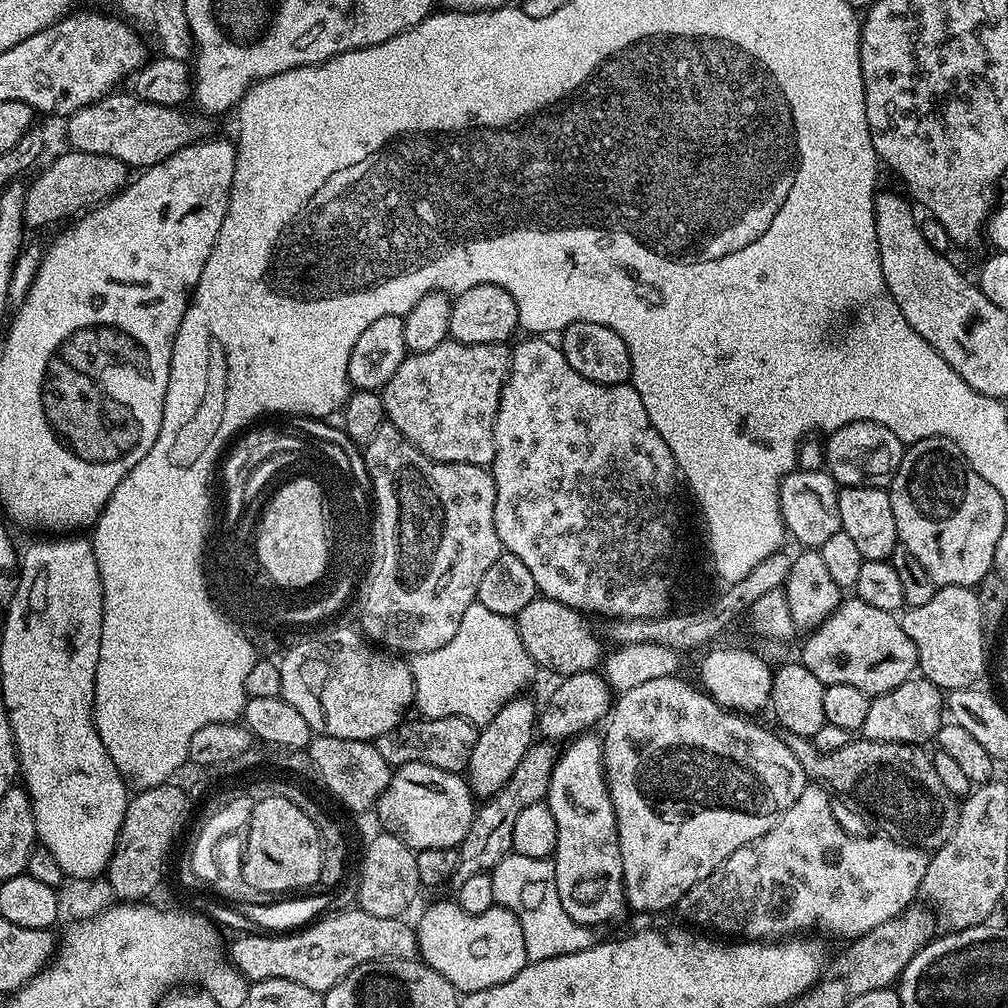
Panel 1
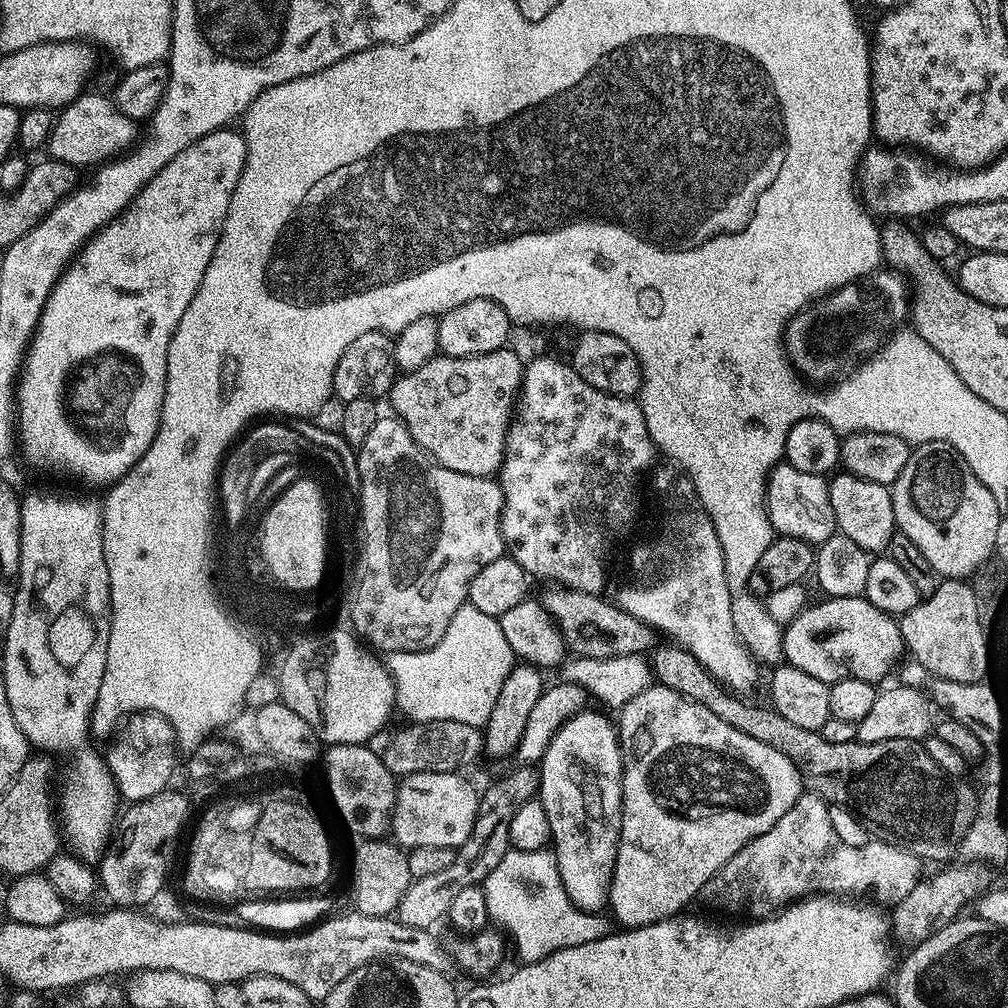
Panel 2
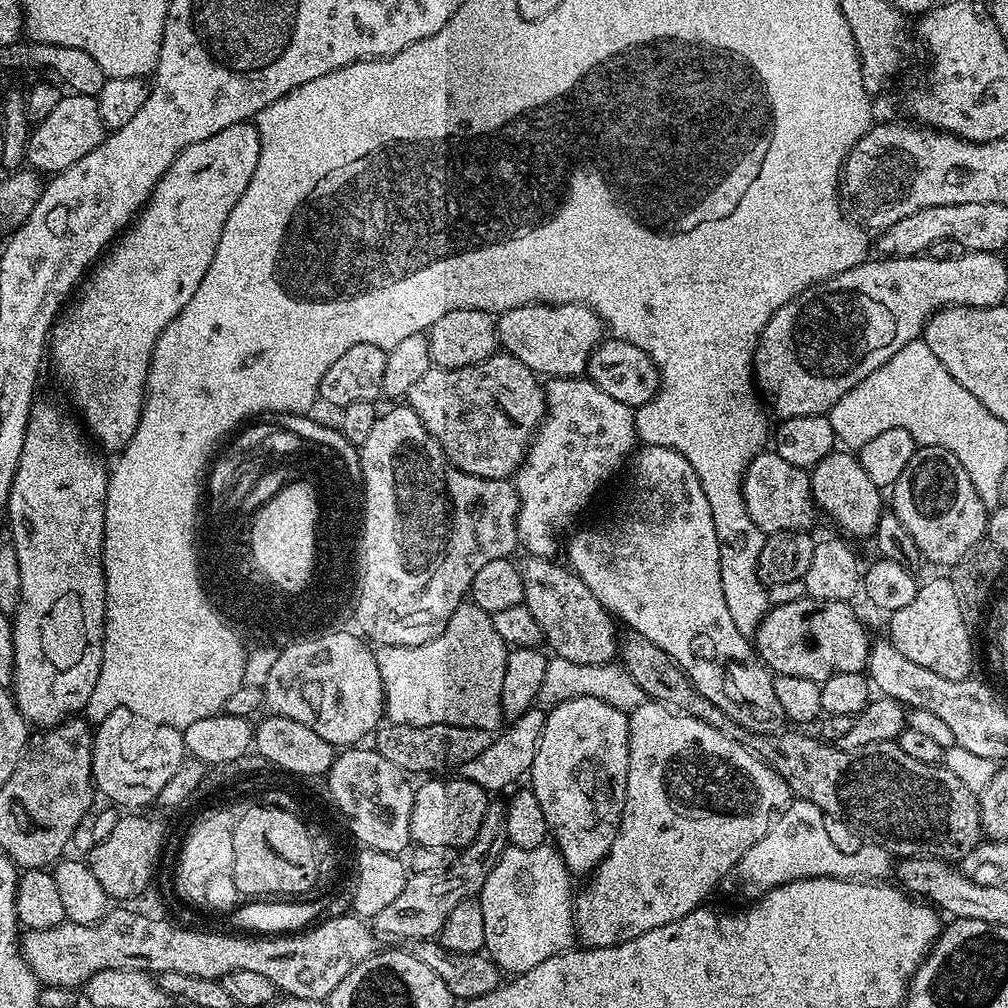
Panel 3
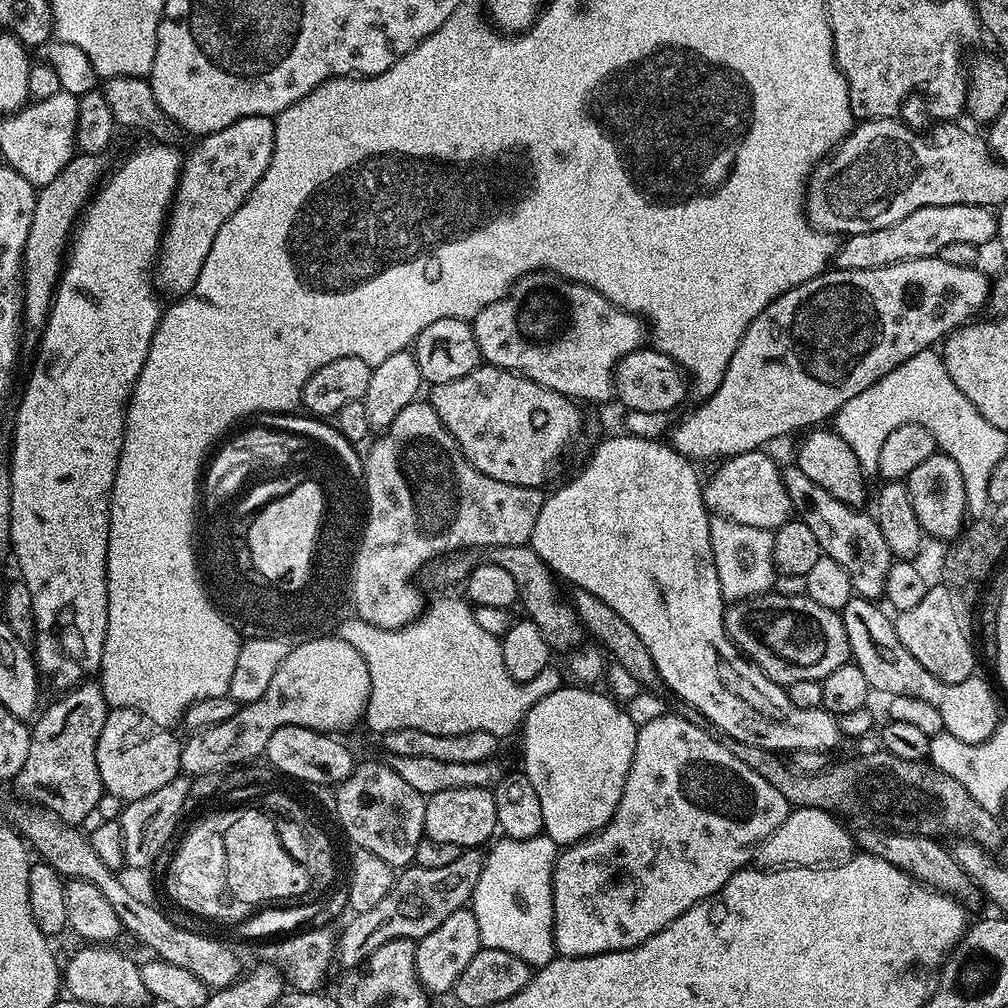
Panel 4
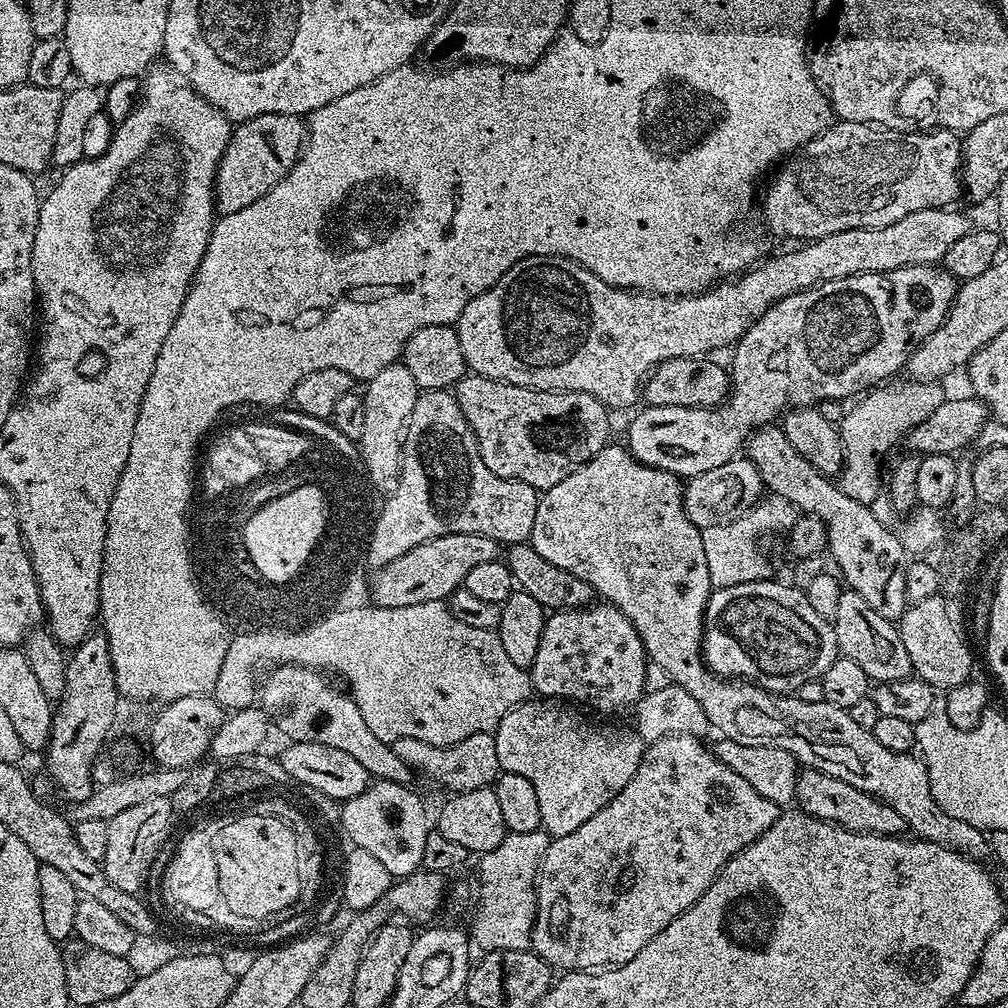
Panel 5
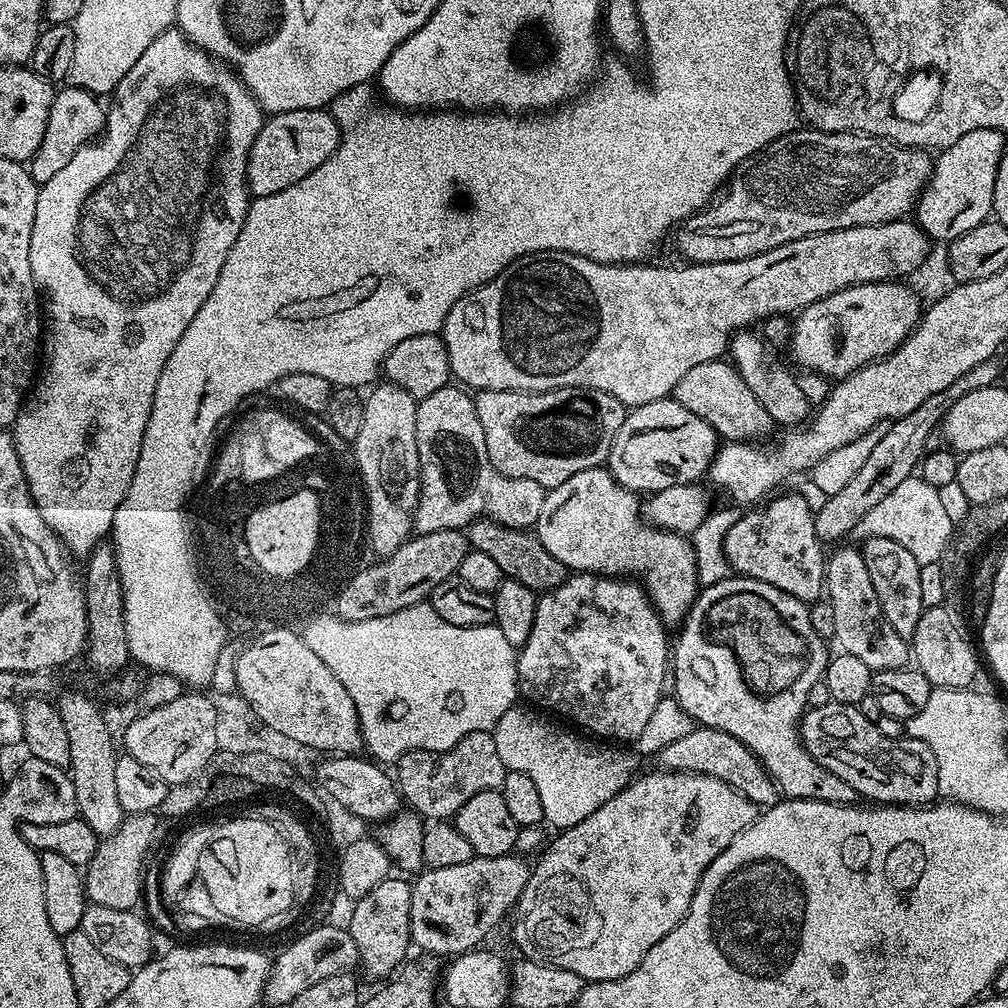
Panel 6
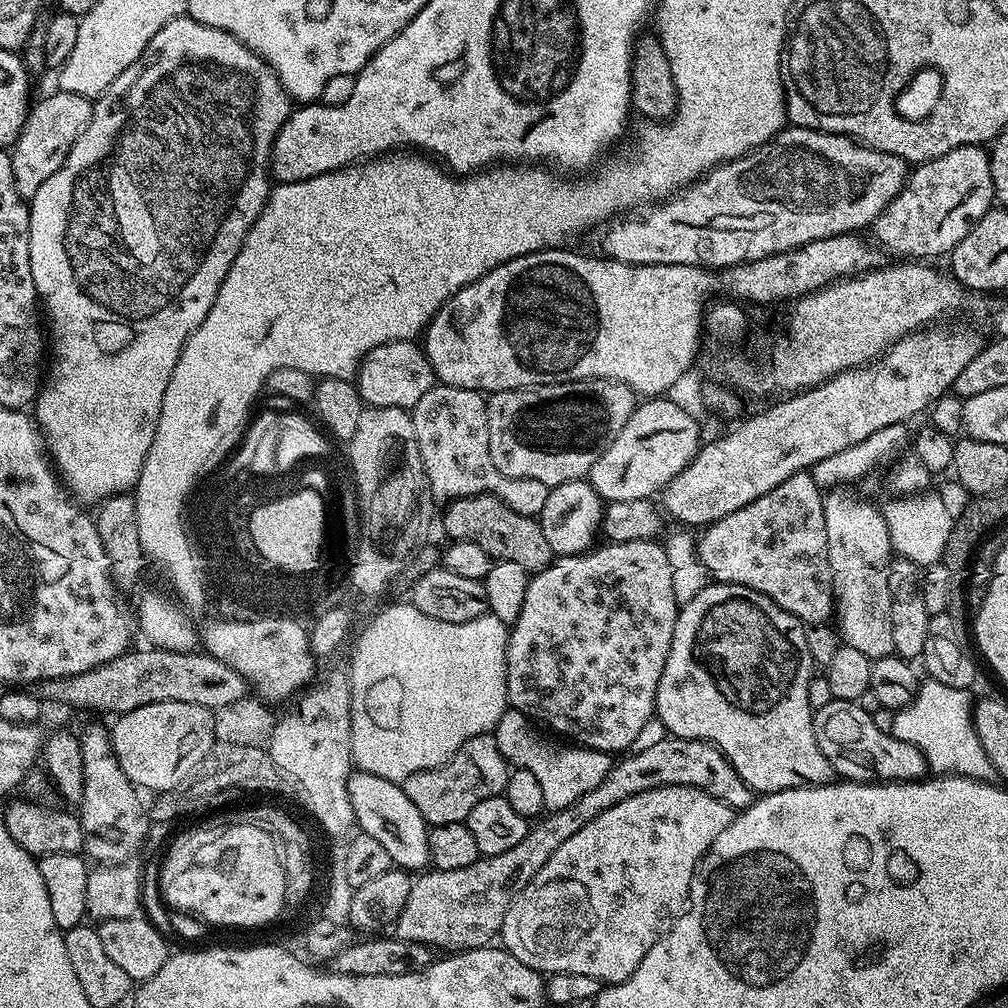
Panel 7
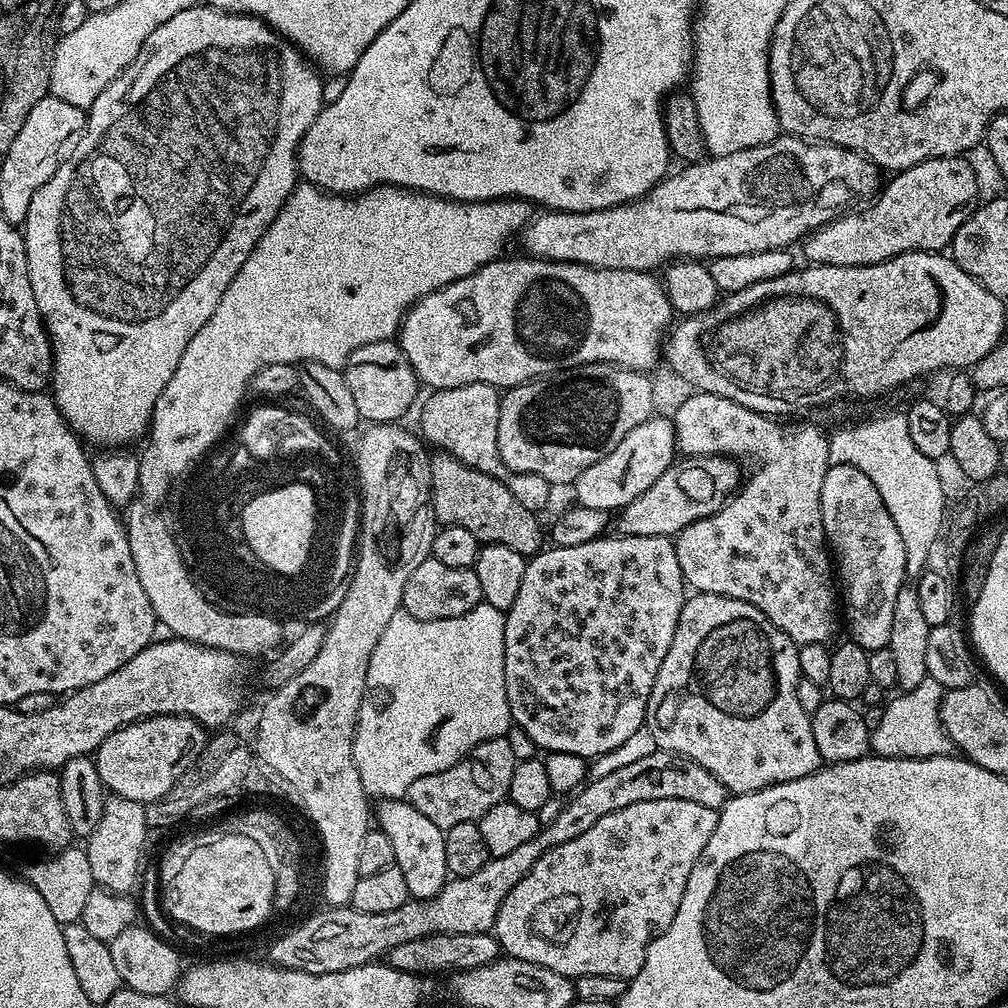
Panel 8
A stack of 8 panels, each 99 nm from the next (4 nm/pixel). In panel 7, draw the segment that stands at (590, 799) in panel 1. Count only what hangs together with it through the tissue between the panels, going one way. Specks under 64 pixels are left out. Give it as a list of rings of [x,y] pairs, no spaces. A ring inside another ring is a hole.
[[[513,707],[502,714],[494,729],[498,750],[502,750],[505,760],[509,765],[530,770],[542,790],[545,809],[548,812],[557,812],[570,806],[570,802],[578,802],[582,794],[590,794],[590,790],[594,790],[594,786],[598,786],[606,778],[606,774],[610,774],[614,760],[609,753],[593,748],[573,746],[568,742],[555,744],[552,740],[544,740],[543,734],[545,735],[533,721]]]

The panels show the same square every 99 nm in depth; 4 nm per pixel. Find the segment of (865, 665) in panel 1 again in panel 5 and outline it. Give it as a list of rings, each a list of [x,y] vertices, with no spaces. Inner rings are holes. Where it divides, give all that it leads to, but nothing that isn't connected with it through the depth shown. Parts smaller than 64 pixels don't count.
[[[775,578],[766,580],[755,580],[754,582],[742,582],[738,586],[726,586],[725,588],[715,589],[712,597],[708,599],[708,605],[704,611],[704,638],[702,641],[702,651],[704,662],[713,673],[719,674],[724,678],[747,678],[755,682],[767,692],[778,692],[781,694],[792,694],[802,682],[807,680],[818,680],[823,676],[824,671],[838,658],[838,649],[836,646],[836,630],[833,621],[822,618],[822,614],[814,611],[814,606],[810,606],[808,593],[803,587],[793,586],[791,583],[779,584]]]

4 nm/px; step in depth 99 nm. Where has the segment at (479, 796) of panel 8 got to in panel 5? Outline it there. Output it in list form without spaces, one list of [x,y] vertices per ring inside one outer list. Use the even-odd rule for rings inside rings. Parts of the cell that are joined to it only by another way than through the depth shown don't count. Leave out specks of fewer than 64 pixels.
[[[493,733],[470,734],[462,742],[451,744],[449,748],[434,746],[430,742],[418,742],[418,738],[398,738],[391,744],[394,754],[412,767],[413,773],[429,776],[436,784],[448,784],[448,792],[469,792],[495,785],[502,769],[498,762],[498,746]]]

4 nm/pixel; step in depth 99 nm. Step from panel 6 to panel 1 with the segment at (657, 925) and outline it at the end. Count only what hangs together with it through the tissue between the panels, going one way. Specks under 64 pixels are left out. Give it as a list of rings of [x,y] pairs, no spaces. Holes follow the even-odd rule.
[[[679,675],[654,678],[650,682],[642,682],[642,686],[634,686],[634,690],[619,693],[615,697],[612,711],[606,720],[608,729],[602,732],[604,777],[608,779],[608,793],[616,815],[614,835],[622,858],[624,899],[631,911],[632,908],[636,912],[664,912],[667,908],[675,909],[680,899],[694,886],[698,886],[698,882],[702,882],[702,878],[709,876],[726,858],[730,858],[734,850],[755,840],[761,840],[776,825],[781,814],[790,810],[794,802],[798,802],[802,790],[810,784],[808,775],[802,770],[798,758],[794,758],[785,739],[779,740],[768,729],[755,724],[752,721],[755,719],[745,718],[743,715],[721,708],[695,683],[694,685],[687,684],[686,681],[680,679]]]

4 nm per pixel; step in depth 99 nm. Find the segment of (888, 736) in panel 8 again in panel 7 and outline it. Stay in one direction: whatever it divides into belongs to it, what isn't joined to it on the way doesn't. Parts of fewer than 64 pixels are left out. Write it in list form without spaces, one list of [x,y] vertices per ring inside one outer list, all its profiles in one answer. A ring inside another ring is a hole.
[[[931,678],[921,681],[913,700],[906,707],[897,709],[893,715],[891,735],[920,749],[927,758],[929,769],[937,775],[952,773],[989,781],[994,773],[973,728],[974,698],[970,695],[972,694],[965,688],[946,686]]]

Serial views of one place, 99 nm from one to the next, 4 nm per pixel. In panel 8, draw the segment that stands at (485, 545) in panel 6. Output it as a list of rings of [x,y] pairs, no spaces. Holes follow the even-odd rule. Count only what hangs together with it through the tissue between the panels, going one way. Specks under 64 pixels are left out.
[[[443,450],[437,451],[431,461],[430,507],[437,525],[463,526],[470,530],[470,534],[474,534],[474,538],[480,540],[481,545],[510,546],[510,550],[518,550],[518,554],[526,558],[541,551],[546,538],[543,533],[540,534],[537,513],[526,510],[526,506],[522,506],[522,502],[518,502],[518,498],[514,498],[514,494],[510,494],[510,490],[506,490],[506,486],[498,482],[498,478],[466,466]]]

